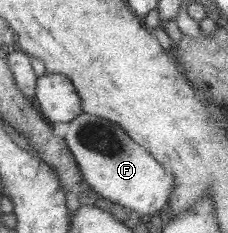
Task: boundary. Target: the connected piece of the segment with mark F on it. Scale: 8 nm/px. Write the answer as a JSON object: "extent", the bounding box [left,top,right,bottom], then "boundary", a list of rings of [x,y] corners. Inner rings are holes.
{"extent":[63,114,173,216],"boundary":[[[78,114],[68,124],[68,132],[63,139],[73,154],[84,182],[97,196],[127,208],[138,216],[150,216],[168,202],[173,176],[168,176],[169,172],[130,140],[118,125],[93,115]]]}

